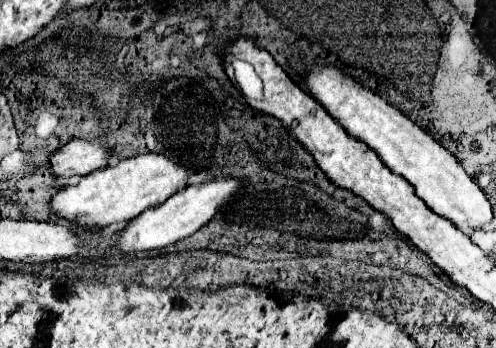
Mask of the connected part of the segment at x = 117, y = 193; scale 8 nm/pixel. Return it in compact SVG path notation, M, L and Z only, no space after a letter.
M158 153L122 159L112 167L96 169L90 175L84 175L76 185L56 191L56 195L50 199L50 213L82 231L100 231L108 225L138 217L144 209L148 209L148 205L166 201L172 193L178 193L186 187L192 173L192 169L186 169L180 163L174 163L170 157Z

